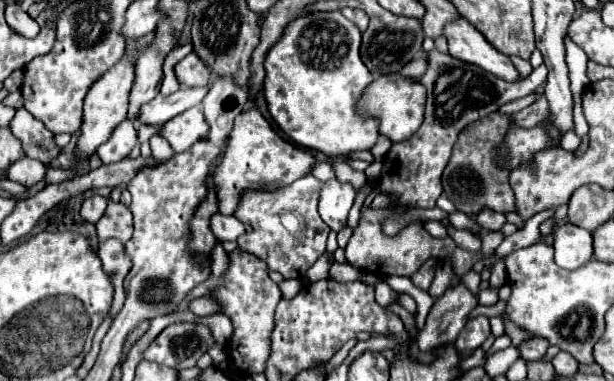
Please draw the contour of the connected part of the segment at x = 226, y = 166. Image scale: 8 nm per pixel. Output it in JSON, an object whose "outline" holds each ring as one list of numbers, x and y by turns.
{"outline":[[256,107,236,117,226,147,228,149,224,153,224,159,214,173,220,213,224,215,234,215,234,211,240,205,240,197,244,197,244,193,282,189,282,185,290,185,296,179,306,177,316,165,314,155,282,139]]}

